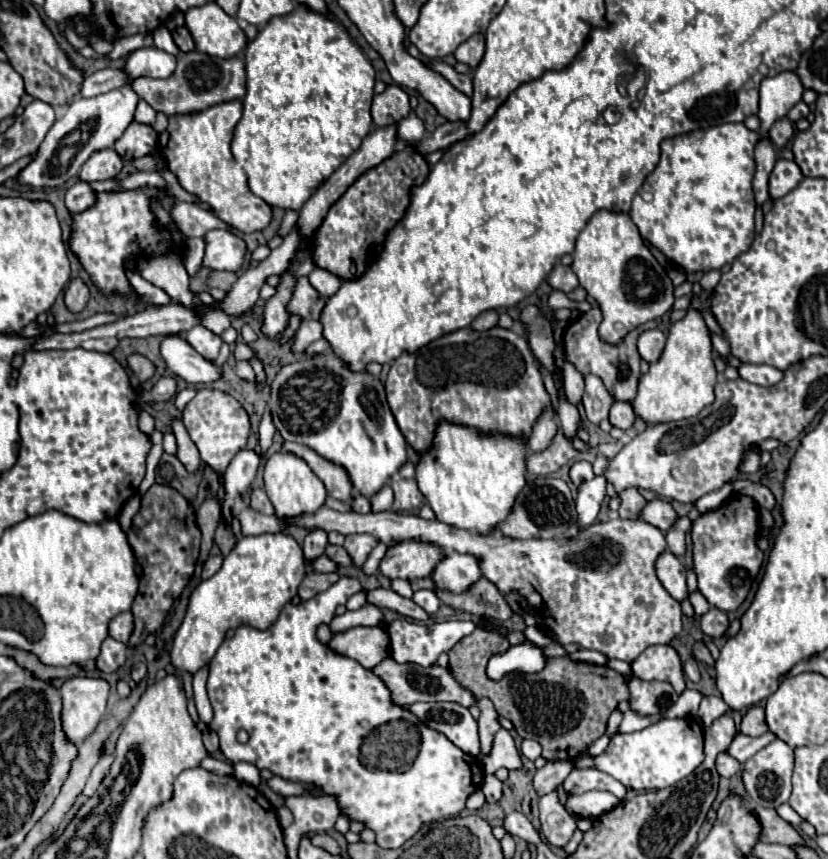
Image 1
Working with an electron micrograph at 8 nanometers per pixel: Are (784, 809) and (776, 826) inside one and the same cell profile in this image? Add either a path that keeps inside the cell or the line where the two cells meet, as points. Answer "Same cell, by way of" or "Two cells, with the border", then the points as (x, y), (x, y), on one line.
Two cells, with the border (776, 809), (777, 814), (780, 814), (781, 818), (789, 822), (795, 830), (800, 831)

